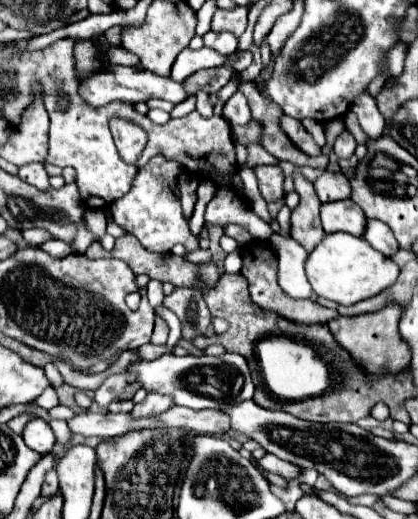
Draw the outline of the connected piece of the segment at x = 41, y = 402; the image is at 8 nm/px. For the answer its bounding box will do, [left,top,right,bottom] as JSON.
[35,387,57,409]

